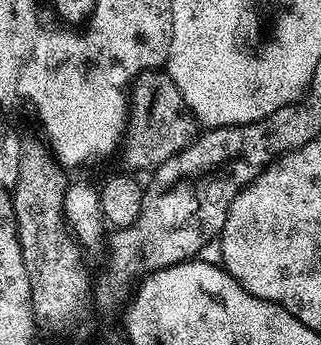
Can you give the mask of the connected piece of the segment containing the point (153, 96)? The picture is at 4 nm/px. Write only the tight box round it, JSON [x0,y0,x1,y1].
[124,70,200,170]

